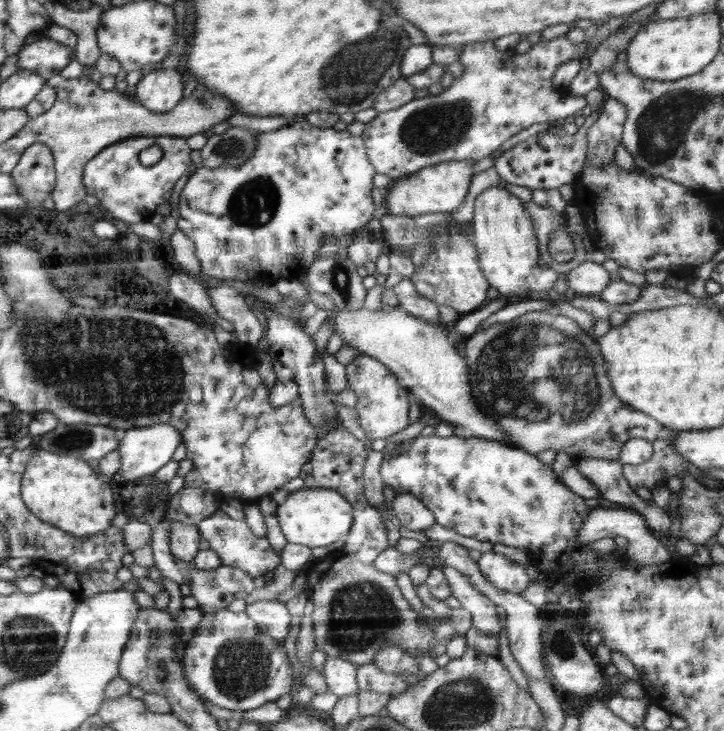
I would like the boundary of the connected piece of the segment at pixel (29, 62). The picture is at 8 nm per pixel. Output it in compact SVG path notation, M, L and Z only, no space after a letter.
M41 36L36 42L24 44L18 59L18 70L36 71L48 80L50 77L60 75L61 70L74 58L75 49Z

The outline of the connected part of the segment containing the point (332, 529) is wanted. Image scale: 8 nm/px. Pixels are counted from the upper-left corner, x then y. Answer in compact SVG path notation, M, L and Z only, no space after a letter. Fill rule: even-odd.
M304 487L290 493L283 504L278 505L276 516L280 531L288 543L307 547L328 546L349 533L353 523L354 508L348 499L336 490L326 487Z

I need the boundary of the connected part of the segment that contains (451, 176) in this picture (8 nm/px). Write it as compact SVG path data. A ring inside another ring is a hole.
M452 160L423 168L421 172L401 179L387 190L387 200L382 205L388 205L390 216L418 217L428 213L452 213L464 202L474 176L475 163L472 160Z

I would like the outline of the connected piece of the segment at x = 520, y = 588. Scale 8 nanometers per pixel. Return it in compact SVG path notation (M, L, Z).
M494 551L481 554L477 561L482 576L498 590L522 594L530 586L525 565Z

